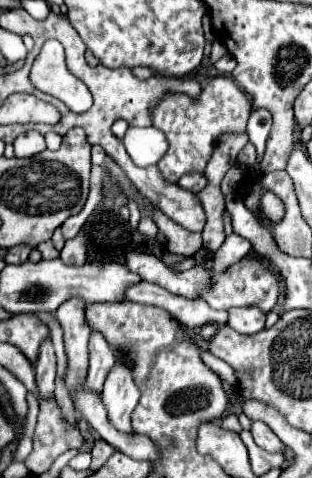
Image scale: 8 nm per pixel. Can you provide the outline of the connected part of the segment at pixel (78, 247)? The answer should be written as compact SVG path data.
M79 231L77 237L67 239L61 249L61 261L67 265L83 265L87 261L87 249L85 249L85 233Z

